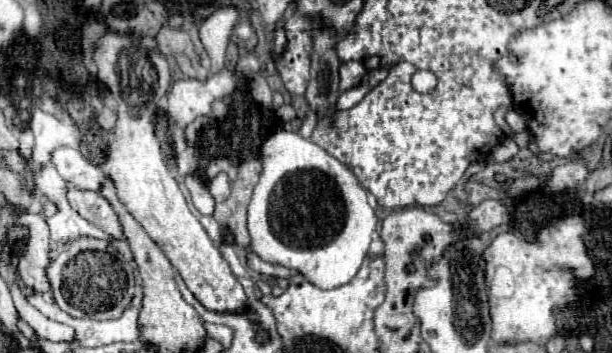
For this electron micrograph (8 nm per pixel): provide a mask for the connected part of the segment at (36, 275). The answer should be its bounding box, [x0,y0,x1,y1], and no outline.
[18,212,50,292]

